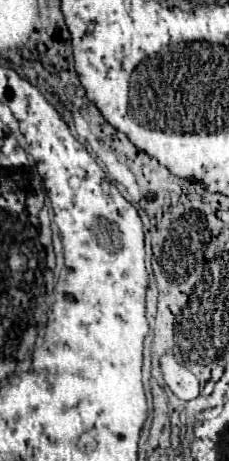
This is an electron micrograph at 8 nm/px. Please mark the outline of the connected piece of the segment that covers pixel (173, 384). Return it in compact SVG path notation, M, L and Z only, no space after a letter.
M163 355L161 369L163 369L165 383L179 399L191 401L199 395L199 379L185 365L181 365L175 359L175 355Z

